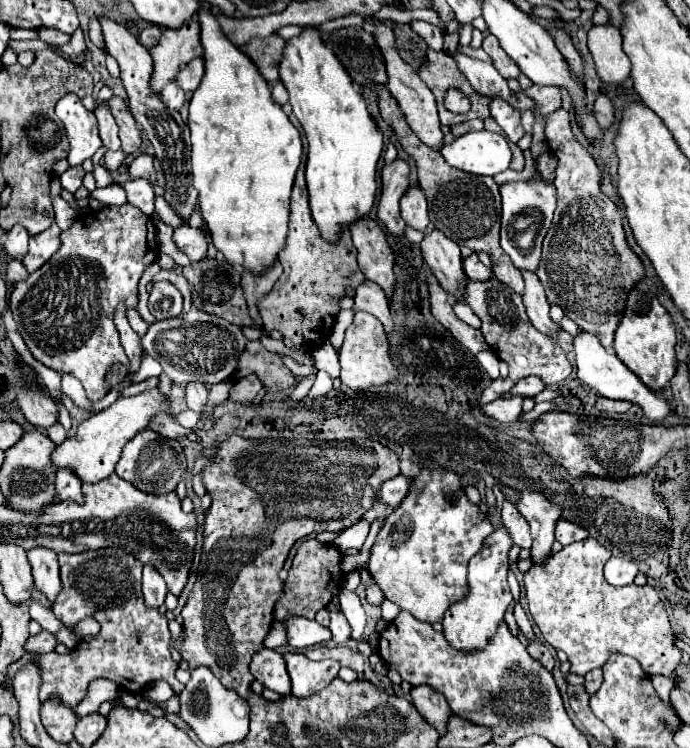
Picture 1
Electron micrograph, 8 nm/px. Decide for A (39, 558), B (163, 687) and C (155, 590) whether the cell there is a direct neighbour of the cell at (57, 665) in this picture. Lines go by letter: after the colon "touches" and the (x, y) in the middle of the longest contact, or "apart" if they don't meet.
A: touches (60, 580)
B: touches (159, 680)
C: touches (141, 592)

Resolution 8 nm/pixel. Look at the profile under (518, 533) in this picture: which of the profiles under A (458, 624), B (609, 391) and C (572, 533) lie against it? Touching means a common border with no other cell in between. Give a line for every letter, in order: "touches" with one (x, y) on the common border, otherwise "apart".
A: touches (508, 534)
B: apart
C: apart

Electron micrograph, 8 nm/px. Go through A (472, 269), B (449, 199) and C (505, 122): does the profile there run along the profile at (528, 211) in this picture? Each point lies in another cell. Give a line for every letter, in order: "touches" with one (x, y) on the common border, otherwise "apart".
A: apart
B: touches (499, 234)
C: apart

